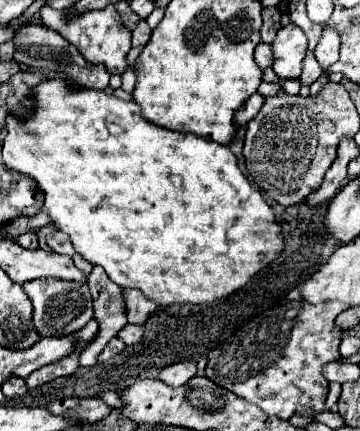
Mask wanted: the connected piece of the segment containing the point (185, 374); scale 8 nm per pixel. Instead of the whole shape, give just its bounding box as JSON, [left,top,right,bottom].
[159,361,197,387]

